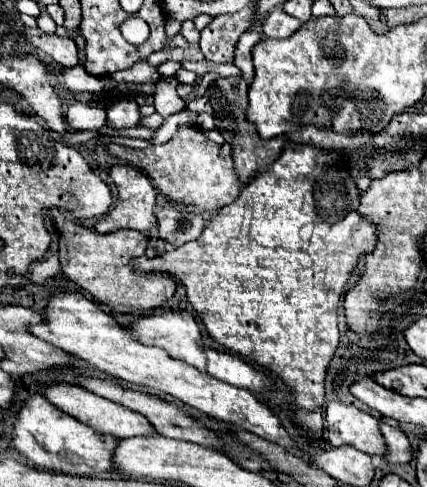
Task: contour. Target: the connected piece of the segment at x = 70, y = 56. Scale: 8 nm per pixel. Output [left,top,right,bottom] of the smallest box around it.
[28,28,78,68]

